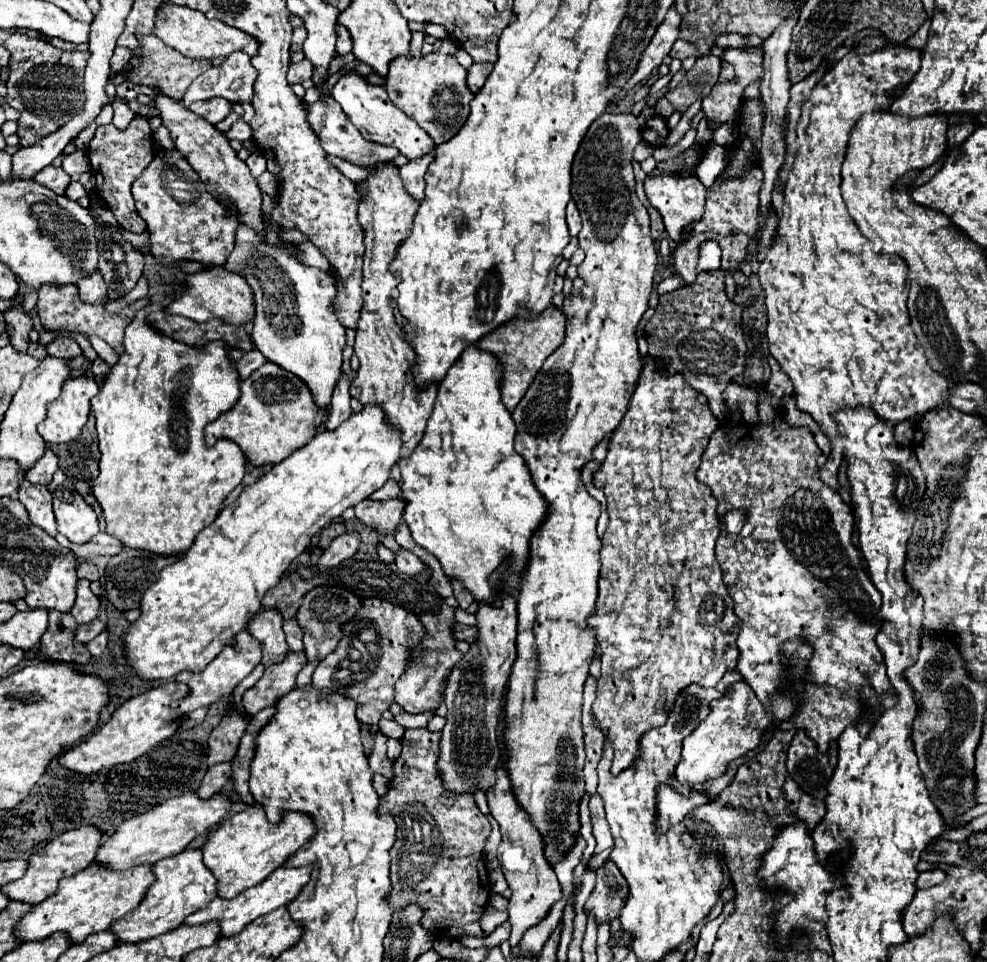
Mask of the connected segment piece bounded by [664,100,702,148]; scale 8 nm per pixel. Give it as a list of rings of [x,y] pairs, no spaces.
[[[698,100],[694,102],[684,113],[682,113],[677,126],[670,131],[669,137],[664,143],[665,147],[672,147],[684,137],[686,132],[691,128],[691,120],[699,111],[701,111],[701,108],[702,101]]]

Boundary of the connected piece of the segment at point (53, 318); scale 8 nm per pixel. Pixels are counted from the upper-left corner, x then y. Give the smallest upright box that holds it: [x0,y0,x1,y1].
[38,286,150,354]

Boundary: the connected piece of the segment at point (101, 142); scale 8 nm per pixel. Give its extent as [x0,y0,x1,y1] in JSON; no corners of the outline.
[88,116,154,232]

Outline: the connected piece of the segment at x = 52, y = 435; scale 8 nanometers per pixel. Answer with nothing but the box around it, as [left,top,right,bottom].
[38,374,98,444]

